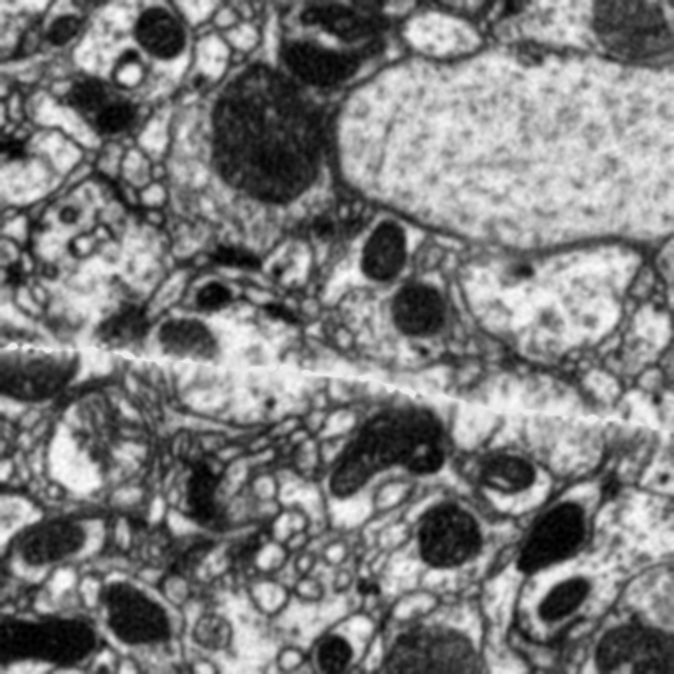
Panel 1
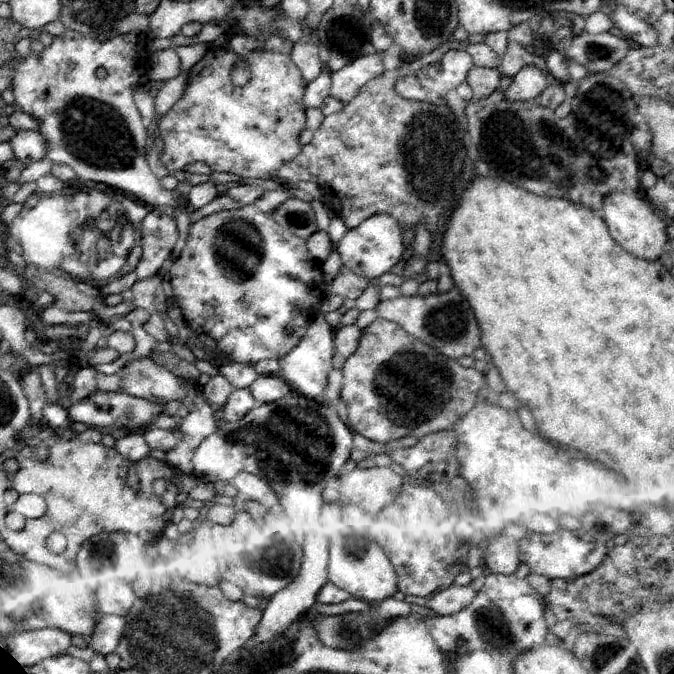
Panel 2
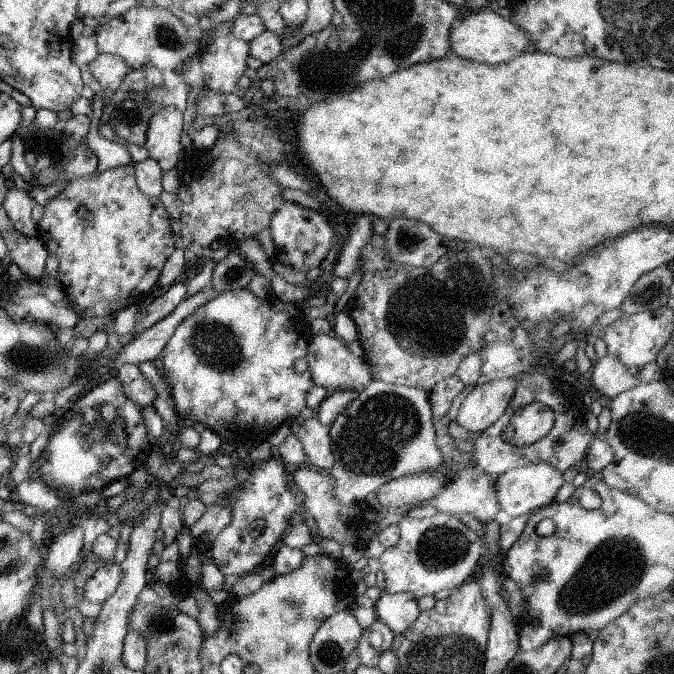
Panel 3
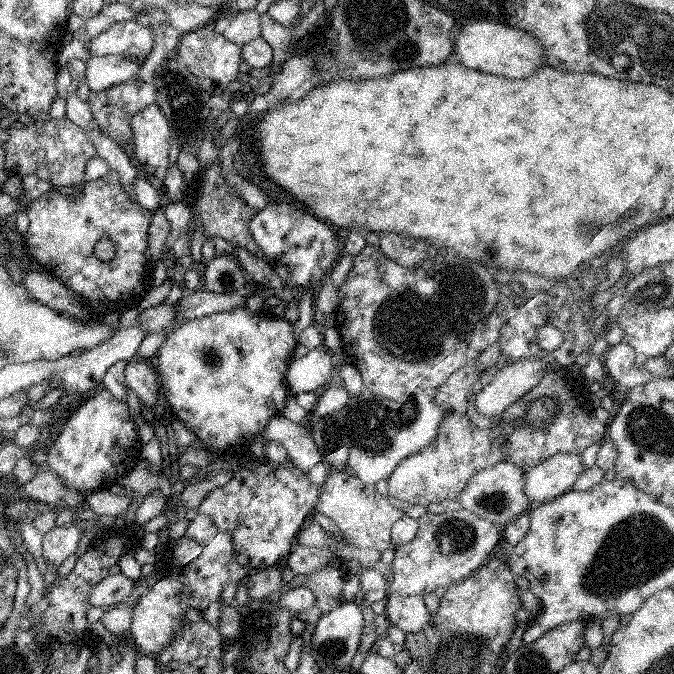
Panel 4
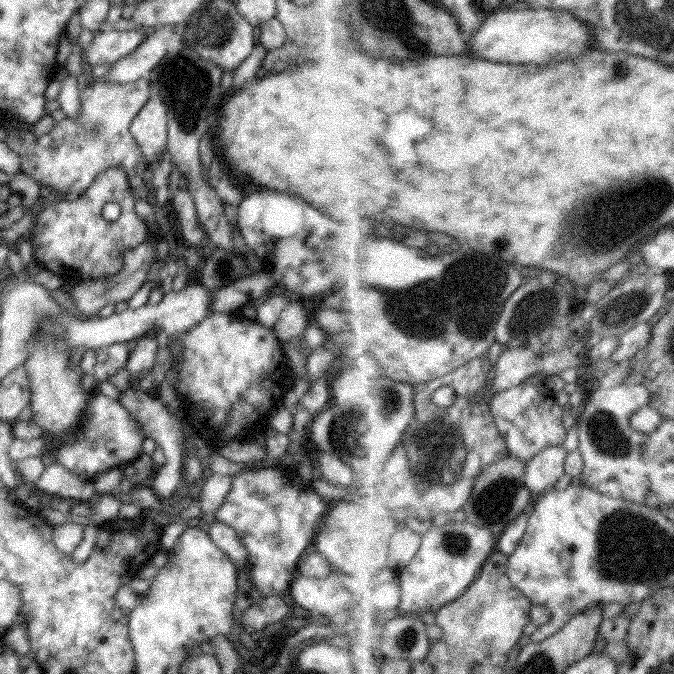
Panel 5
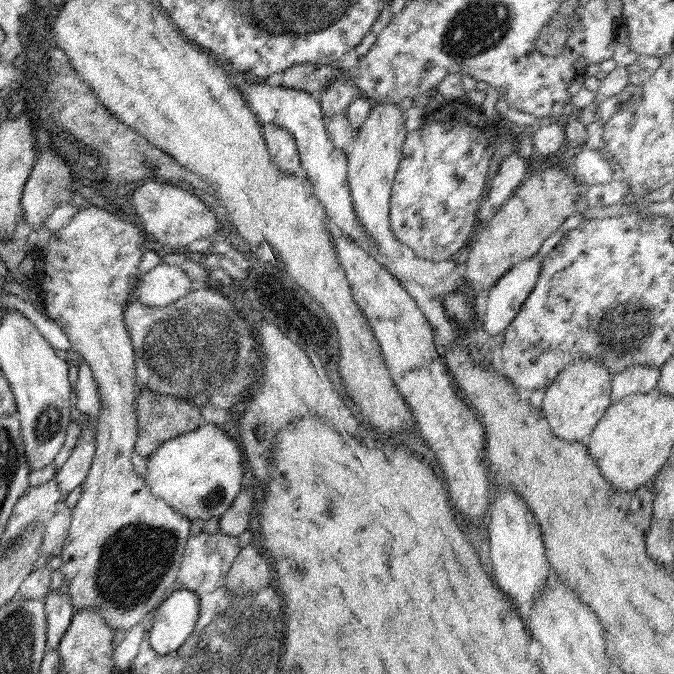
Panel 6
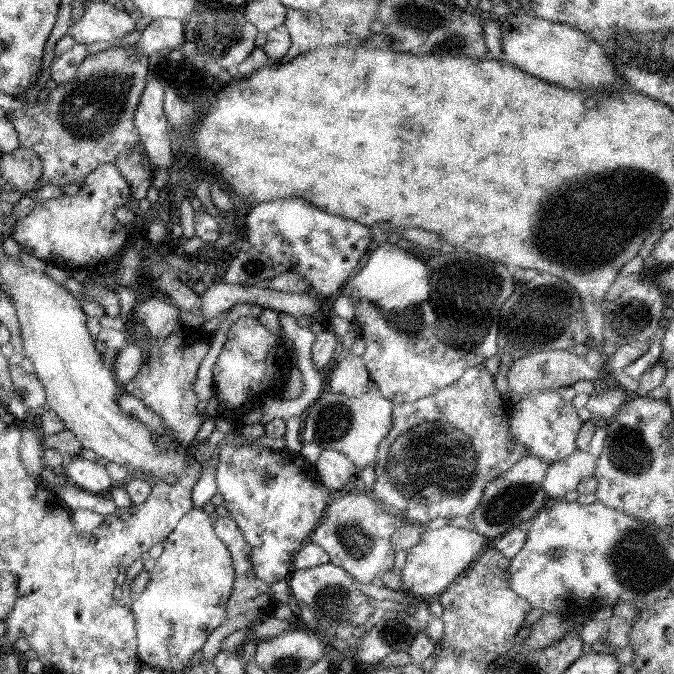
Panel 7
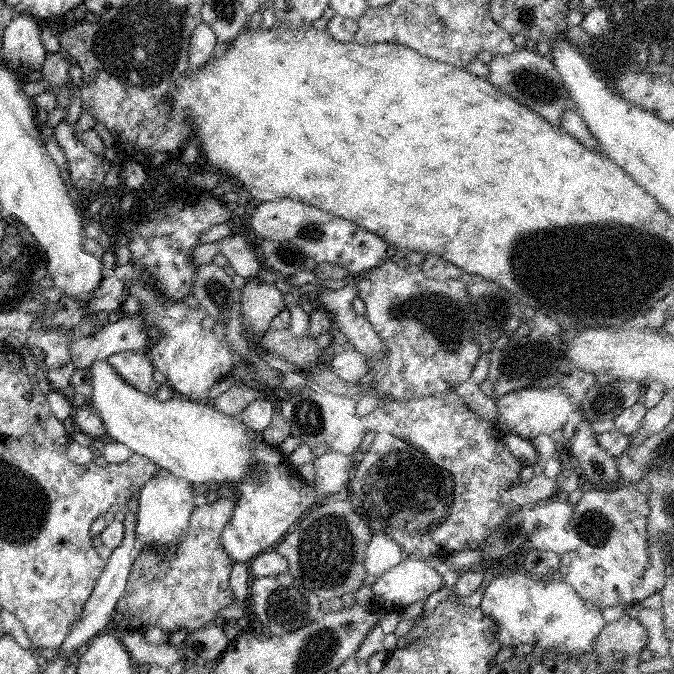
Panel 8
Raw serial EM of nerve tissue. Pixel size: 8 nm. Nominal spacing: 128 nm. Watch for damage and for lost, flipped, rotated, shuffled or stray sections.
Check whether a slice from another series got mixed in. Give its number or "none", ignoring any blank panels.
6

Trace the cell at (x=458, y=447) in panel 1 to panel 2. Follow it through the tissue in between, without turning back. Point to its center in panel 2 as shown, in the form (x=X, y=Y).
(x=374, y=489)

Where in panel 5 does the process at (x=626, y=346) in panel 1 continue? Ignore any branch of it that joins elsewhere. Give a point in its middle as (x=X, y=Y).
(x=631, y=343)

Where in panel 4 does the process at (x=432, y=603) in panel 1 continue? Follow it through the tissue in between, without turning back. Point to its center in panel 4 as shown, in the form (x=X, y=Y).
(x=410, y=615)

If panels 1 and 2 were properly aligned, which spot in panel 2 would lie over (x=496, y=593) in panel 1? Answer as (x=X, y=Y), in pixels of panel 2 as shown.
(x=268, y=629)

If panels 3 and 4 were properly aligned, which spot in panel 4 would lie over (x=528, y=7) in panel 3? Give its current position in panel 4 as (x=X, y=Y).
(x=518, y=15)

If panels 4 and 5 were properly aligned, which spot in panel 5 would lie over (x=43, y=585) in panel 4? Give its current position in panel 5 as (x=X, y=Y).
(x=52, y=586)

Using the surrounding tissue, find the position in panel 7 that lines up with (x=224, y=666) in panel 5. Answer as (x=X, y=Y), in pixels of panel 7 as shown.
(x=218, y=654)

